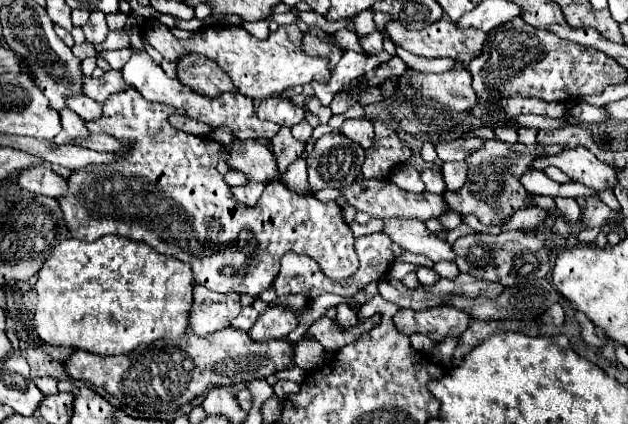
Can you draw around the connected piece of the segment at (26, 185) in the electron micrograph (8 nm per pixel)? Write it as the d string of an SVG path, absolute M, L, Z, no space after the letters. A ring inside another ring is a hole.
M37 165L21 171L17 175L17 187L33 193L33 195L47 195L47 197L61 197L67 189L67 181L51 171L49 165Z

